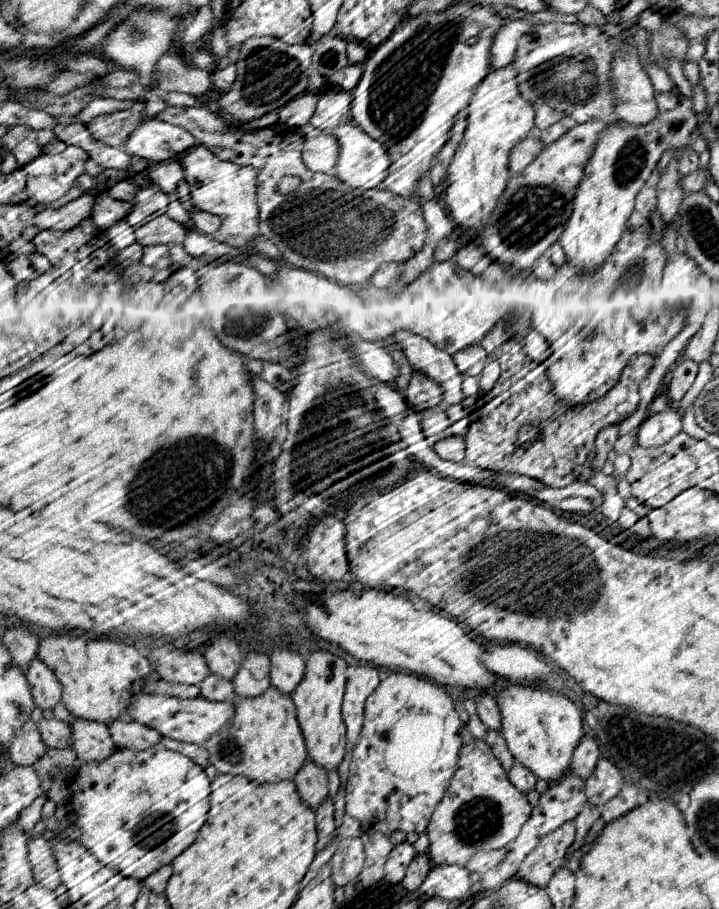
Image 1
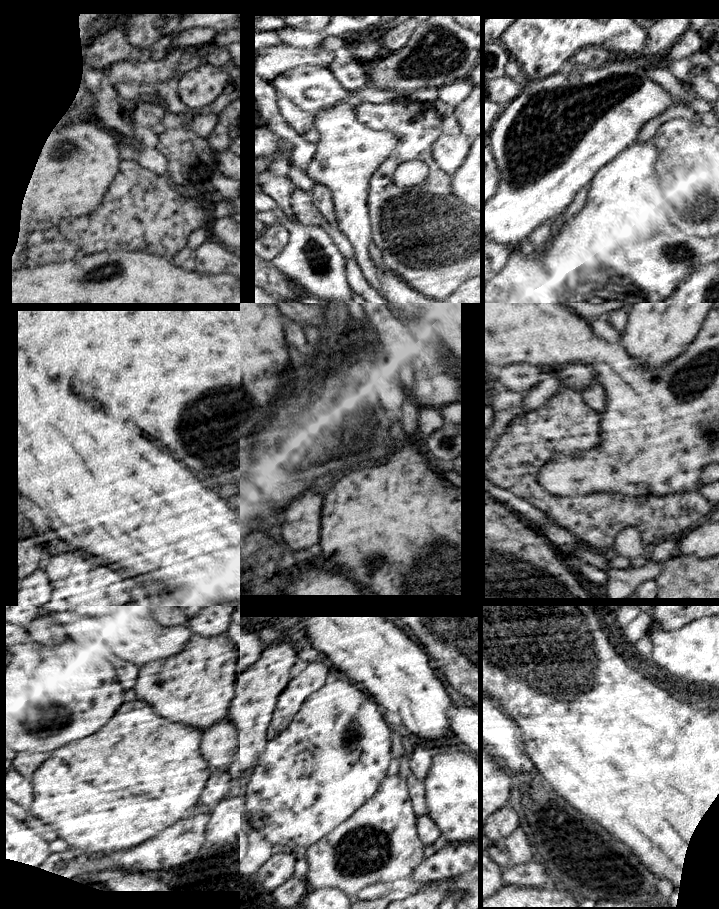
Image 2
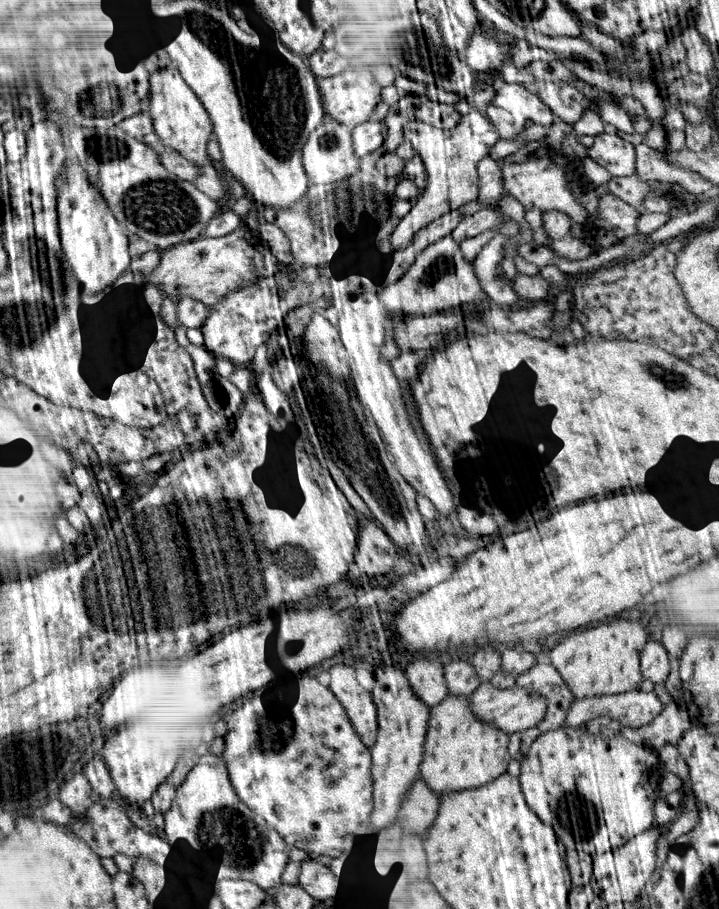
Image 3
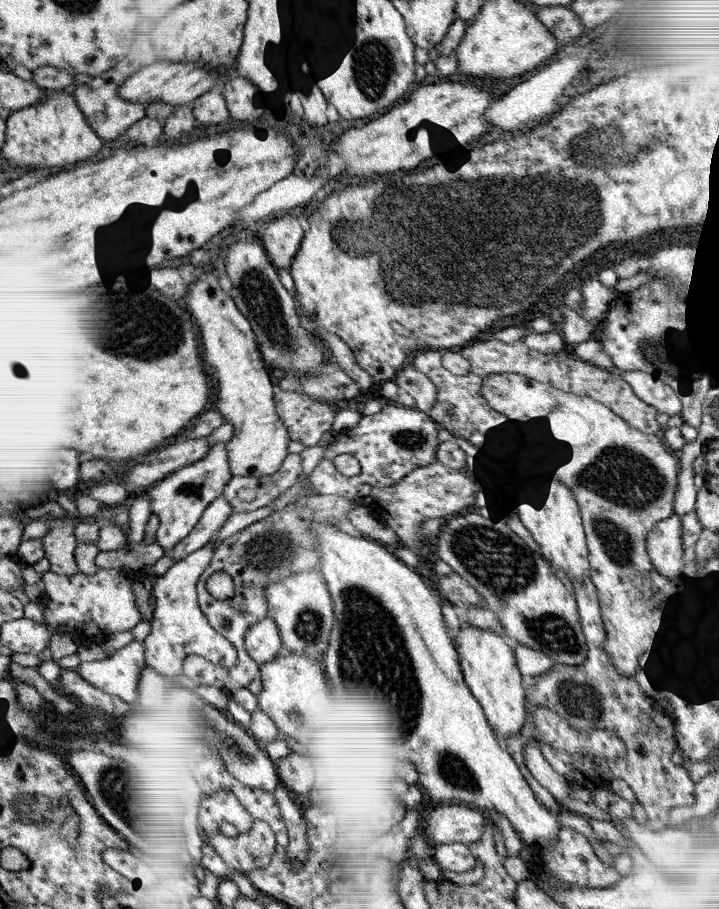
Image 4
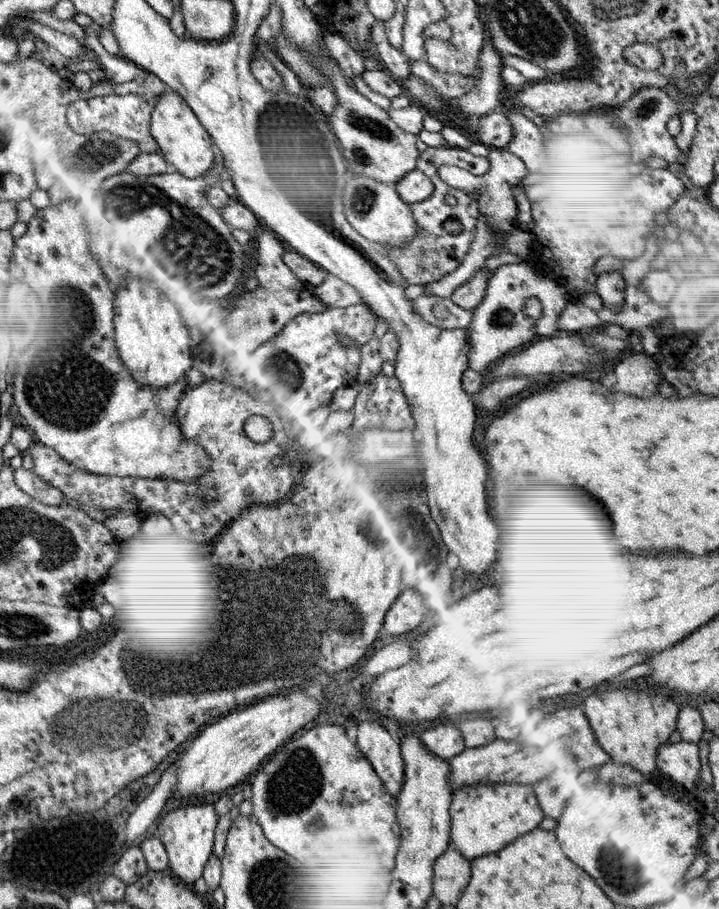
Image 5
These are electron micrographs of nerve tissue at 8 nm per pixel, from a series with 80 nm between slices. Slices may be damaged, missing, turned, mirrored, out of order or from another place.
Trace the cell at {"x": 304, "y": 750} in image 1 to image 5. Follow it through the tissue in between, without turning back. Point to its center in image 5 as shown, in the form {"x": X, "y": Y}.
{"x": 485, "y": 816}

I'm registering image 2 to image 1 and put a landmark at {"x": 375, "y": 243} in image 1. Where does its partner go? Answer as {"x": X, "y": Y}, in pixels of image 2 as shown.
{"x": 466, "y": 259}

